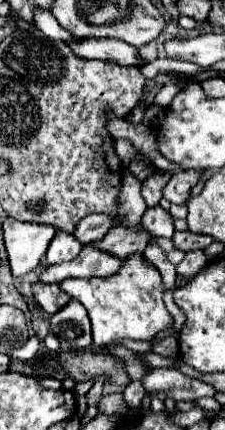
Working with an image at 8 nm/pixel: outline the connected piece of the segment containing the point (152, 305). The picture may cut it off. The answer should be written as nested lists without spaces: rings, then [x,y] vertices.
[[[142,253],[128,255],[118,275],[112,275],[110,279],[66,279],[60,283],[60,289],[86,307],[96,347],[106,347],[110,341],[124,337],[150,341],[172,323],[172,317],[162,301],[162,275],[148,259],[144,259]]]

